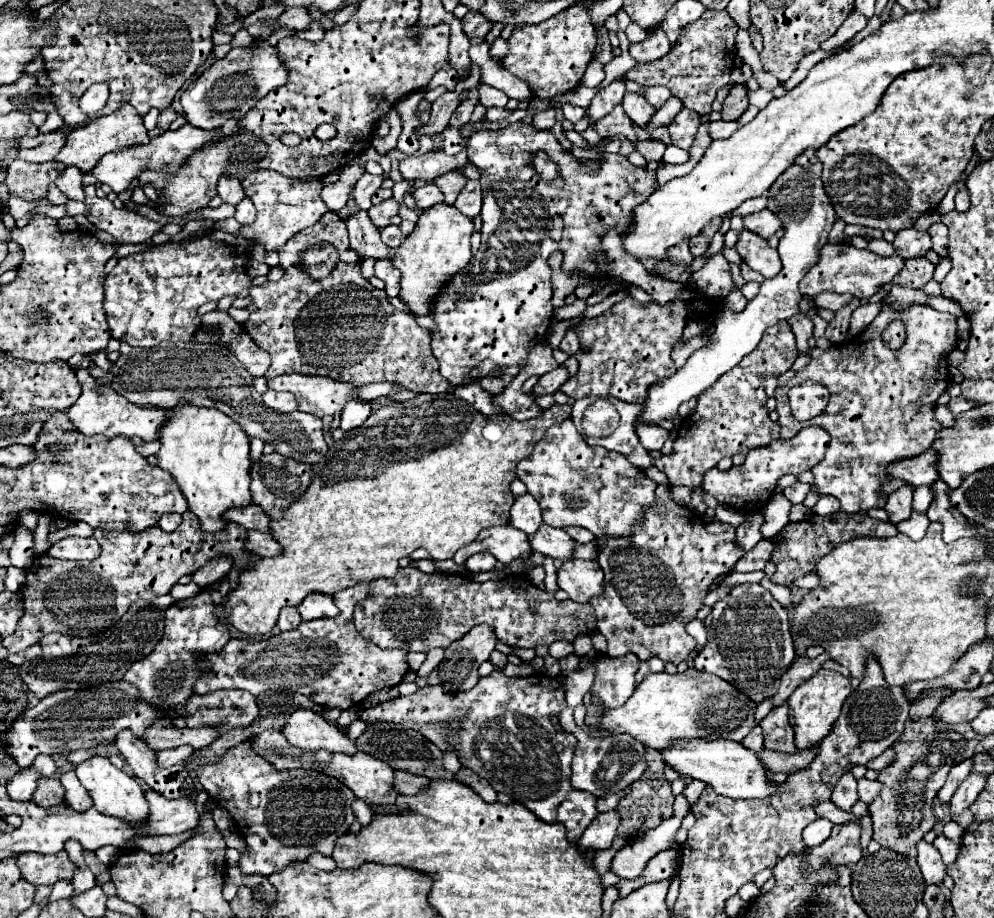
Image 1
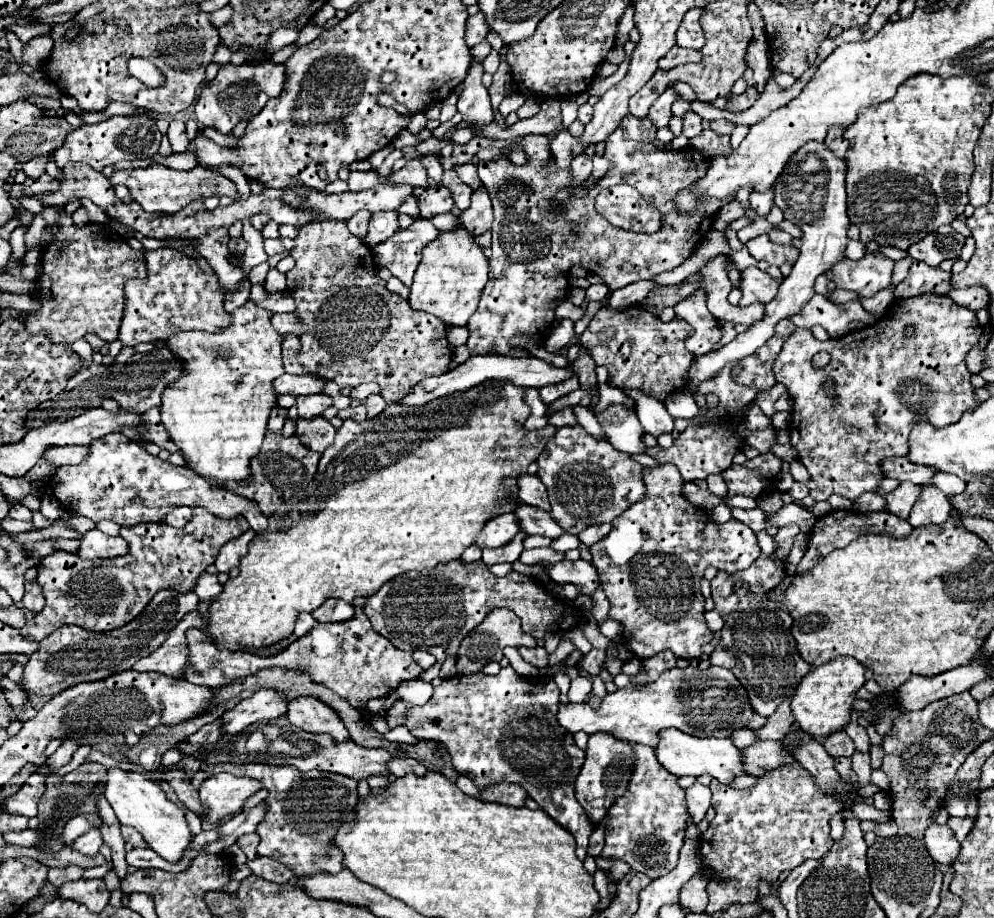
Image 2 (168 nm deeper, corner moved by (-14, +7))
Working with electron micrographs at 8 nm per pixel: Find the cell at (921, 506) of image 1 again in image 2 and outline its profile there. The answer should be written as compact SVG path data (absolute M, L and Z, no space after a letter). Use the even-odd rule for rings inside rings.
M936 473L932 477L932 485L938 487L946 497L952 497L952 495L958 495L964 491L966 483L954 475L946 475L946 473Z

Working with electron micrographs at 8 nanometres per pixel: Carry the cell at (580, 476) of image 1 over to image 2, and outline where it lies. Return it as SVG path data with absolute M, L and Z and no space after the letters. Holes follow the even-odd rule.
M578 423L560 427L536 463L538 477L550 495L552 517L572 535L578 535L588 525L614 521L630 505L642 501L646 493L642 479L644 467L628 453L614 449L608 441L588 435Z

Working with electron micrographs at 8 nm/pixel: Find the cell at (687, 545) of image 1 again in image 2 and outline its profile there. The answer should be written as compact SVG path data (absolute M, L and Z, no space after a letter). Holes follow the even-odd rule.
M670 463L648 467L644 483L644 499L612 523L616 533L610 541L602 539L590 547L592 557L632 549L622 565L596 567L610 601L608 617L622 623L622 643L640 659L654 657L664 649L670 649L676 657L694 659L702 655L700 647L714 639L704 621L704 597L700 593L704 571L708 567L724 573L742 571L760 557L760 545L746 523L738 519L716 523L706 509L688 503L682 495L684 481L678 467Z

